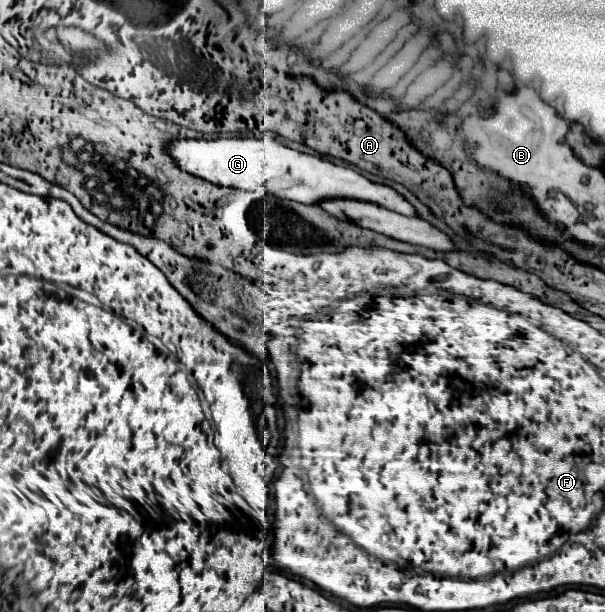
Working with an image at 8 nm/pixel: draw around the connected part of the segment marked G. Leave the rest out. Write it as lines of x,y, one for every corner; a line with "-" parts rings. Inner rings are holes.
265,135
263,139
183,139
171,143
169,153
175,157
181,169
215,185
237,187
245,191
265,191
279,199
291,199
299,203
317,203
319,197
359,197
401,215
417,215
417,209
393,187
373,183
351,167
335,165
319,155
307,155
285,147
271,135

